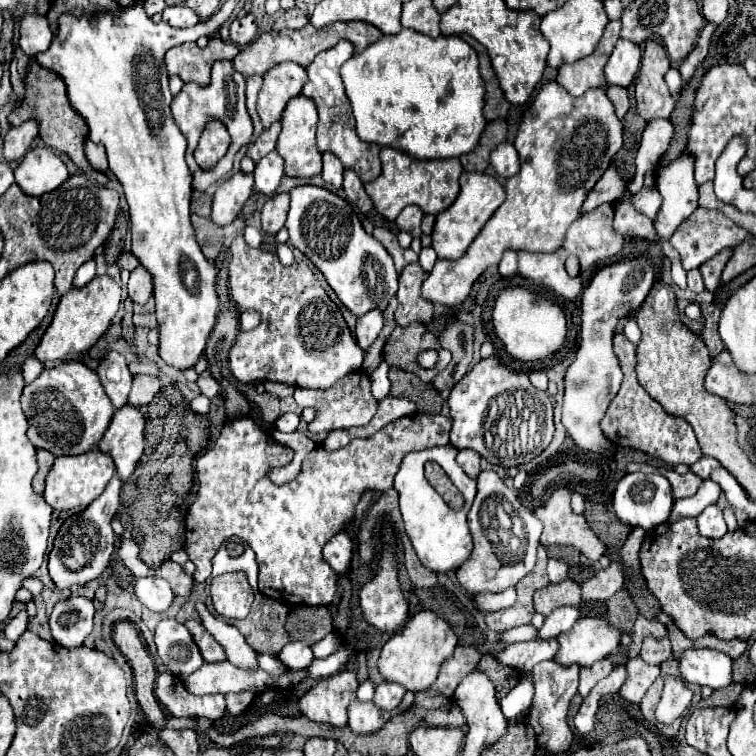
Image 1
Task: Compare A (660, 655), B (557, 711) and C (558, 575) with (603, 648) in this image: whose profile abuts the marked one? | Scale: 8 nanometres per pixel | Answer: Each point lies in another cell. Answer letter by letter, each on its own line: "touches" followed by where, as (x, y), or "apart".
A: apart
B: touches (563, 666)
C: apart

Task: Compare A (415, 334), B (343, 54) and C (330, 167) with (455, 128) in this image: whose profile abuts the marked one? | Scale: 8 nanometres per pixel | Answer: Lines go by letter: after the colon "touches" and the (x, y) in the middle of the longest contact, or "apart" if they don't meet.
A: apart
B: touches (351, 107)
C: apart

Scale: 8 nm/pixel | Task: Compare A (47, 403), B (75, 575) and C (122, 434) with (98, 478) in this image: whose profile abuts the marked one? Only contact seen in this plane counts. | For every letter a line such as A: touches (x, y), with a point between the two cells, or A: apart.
A: touches (77, 454)
B: touches (101, 492)
C: touches (110, 456)

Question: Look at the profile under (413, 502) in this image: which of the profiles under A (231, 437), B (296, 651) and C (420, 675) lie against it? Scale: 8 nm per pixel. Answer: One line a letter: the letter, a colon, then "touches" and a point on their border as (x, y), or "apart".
A: touches (412, 451)
B: apart
C: apart

